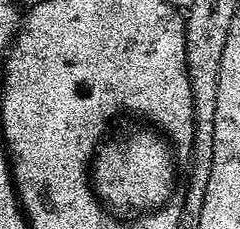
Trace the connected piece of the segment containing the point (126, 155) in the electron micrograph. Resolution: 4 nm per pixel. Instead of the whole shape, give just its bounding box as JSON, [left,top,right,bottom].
[89,130,175,212]

